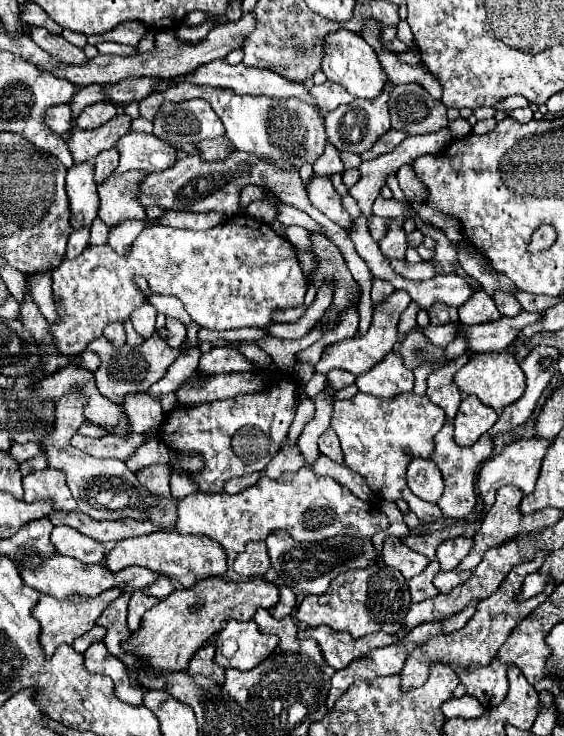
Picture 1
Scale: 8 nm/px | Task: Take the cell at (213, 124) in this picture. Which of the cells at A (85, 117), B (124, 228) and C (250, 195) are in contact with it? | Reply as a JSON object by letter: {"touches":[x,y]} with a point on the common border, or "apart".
{"A":"apart","B":"apart","C":"apart"}

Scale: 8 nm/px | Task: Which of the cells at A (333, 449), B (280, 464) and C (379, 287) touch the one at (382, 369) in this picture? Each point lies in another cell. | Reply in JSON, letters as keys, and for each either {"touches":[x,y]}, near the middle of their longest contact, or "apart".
{"A":"apart","B":"apart","C":"apart"}

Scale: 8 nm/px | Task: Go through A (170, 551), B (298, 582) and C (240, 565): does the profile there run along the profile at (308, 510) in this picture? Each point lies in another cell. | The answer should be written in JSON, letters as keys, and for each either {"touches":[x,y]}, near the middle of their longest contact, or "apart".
{"A":{"touches":[202,535]},"B":{"touches":[316,540]},"C":{"touches":[249,541]}}

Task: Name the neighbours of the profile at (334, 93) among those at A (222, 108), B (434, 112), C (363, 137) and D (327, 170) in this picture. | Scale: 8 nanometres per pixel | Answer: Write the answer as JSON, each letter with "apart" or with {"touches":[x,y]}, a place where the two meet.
{"A":{"touches":[319,111]},"B":"apart","C":{"touches":[338,106]},"D":"apart"}

